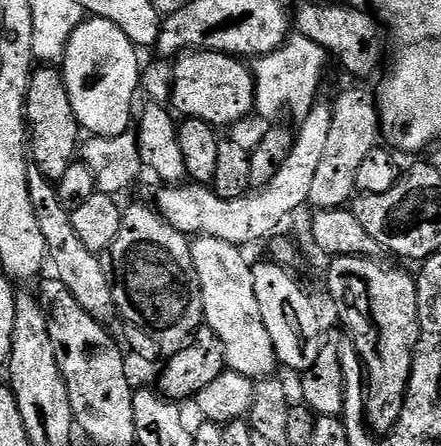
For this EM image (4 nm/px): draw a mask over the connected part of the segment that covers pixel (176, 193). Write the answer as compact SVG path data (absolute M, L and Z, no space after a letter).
M318 101L299 120L300 131L295 132L290 157L277 167L272 180L265 187L249 190L248 194L237 199L218 197L211 186L189 182L185 185L164 185L159 189L160 196L154 200L159 213L168 224L183 235L199 237L209 235L244 249L247 243L259 239L271 240L276 231L300 206L305 206L310 197L318 165L322 162L322 152L326 150L326 137L330 137L332 108L324 101Z

